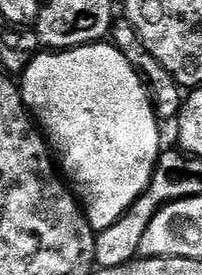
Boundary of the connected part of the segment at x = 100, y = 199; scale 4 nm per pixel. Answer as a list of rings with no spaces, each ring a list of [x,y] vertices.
[[[105,42],[74,50],[41,52],[20,75],[19,89],[21,99],[55,151],[60,173],[75,191],[91,228],[94,232],[111,228],[111,224],[115,224],[115,220],[119,220],[119,216],[123,216],[123,212],[127,212],[147,188],[163,149],[161,130],[157,127],[158,116],[135,68],[127,64],[112,44]]]

